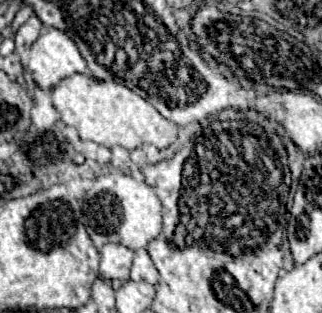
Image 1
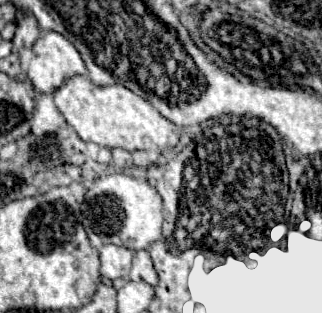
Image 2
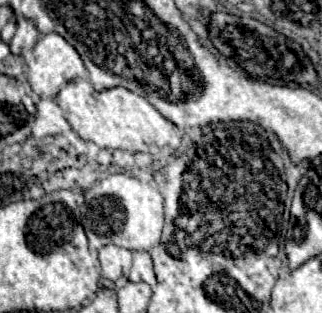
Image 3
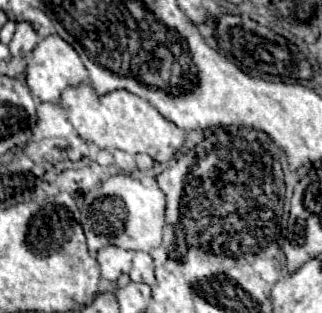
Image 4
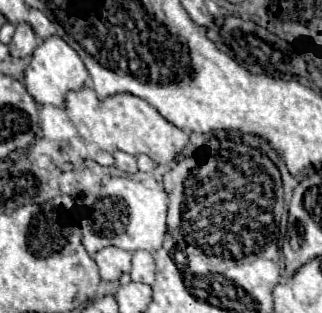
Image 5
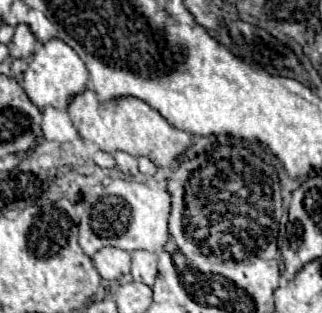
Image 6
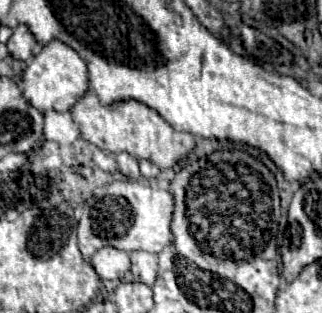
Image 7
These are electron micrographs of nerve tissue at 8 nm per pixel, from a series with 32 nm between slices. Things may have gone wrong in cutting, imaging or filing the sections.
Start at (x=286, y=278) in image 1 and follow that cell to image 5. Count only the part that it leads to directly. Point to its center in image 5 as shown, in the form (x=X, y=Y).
(x=314, y=307)

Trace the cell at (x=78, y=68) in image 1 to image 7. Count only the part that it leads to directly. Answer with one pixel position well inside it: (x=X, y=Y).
(x=57, y=78)

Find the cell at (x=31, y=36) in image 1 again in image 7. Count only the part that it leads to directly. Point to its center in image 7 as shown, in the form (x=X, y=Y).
(x=21, y=47)

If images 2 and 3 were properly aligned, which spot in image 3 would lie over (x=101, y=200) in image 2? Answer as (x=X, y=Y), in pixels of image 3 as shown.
(x=101, y=200)

